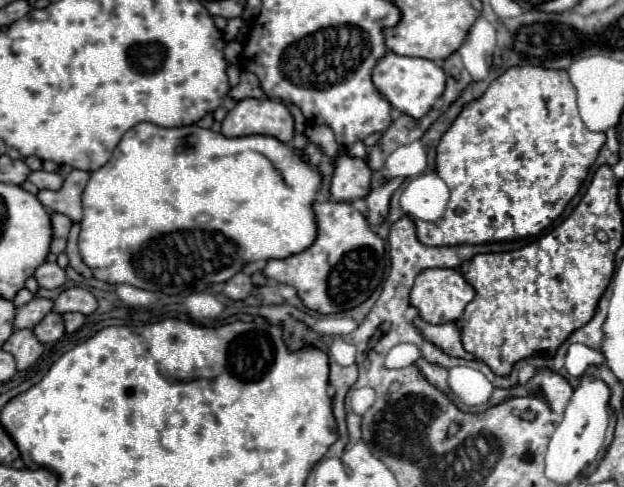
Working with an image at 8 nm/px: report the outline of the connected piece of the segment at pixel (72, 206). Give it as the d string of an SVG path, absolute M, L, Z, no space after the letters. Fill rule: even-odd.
M71 170L65 178L65 184L61 190L39 190L37 192L37 200L53 210L53 212L61 212L65 216L69 216L73 222L79 222L81 216L83 216L83 210L79 214L79 184L81 184L81 194L83 194L83 188L89 180L91 172L85 172L85 170Z

